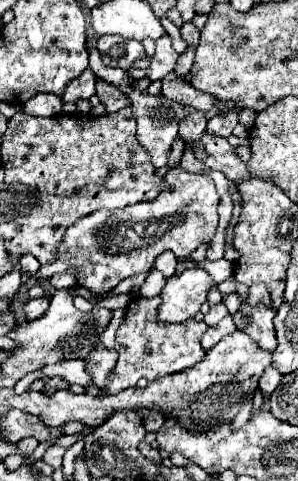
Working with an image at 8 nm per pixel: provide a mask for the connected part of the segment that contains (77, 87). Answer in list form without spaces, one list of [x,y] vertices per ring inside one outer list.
[[[86,69],[72,85],[68,85],[66,93],[62,95],[64,99],[64,113],[74,113],[76,111],[76,99],[90,99],[96,93],[96,75],[92,69]]]

